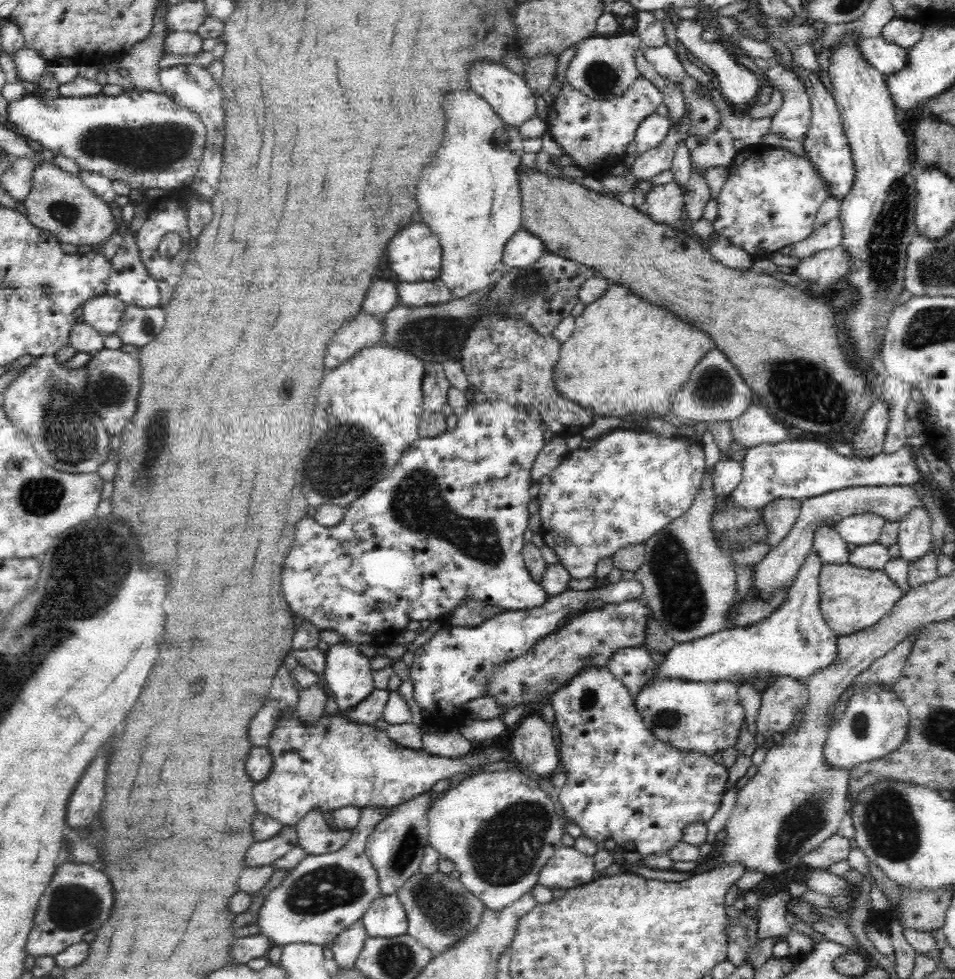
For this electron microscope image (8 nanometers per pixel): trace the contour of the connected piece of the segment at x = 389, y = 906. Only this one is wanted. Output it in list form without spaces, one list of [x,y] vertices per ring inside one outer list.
[[[399,896],[376,898],[361,918],[367,937],[392,938],[408,932],[408,919]]]

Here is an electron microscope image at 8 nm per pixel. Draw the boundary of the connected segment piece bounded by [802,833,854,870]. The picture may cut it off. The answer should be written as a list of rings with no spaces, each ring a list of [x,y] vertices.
[[[836,833],[804,856],[802,862],[812,868],[826,870],[836,862],[846,862],[852,849],[854,849],[853,842]]]

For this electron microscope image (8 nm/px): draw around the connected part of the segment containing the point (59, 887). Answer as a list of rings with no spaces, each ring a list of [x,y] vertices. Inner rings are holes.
[[[70,859],[56,865],[54,876],[36,907],[33,925],[26,939],[26,955],[35,959],[56,957],[65,948],[80,942],[86,932],[100,928],[100,924],[106,922],[110,908],[110,882],[99,867]]]

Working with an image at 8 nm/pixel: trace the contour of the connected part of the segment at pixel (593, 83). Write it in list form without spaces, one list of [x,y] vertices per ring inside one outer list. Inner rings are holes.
[[[636,30],[609,37],[595,35],[574,46],[574,54],[567,67],[567,81],[594,100],[610,100],[621,95],[639,76],[636,66],[636,52],[642,48],[640,35]]]

